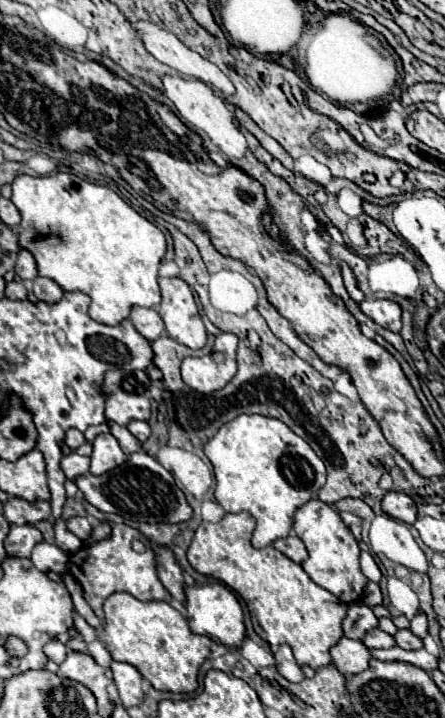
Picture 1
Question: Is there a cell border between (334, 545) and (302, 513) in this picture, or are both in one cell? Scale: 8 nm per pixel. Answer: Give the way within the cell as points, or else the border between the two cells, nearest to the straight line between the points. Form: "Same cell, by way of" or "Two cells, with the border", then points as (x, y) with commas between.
Same cell, by way of (334, 543)

